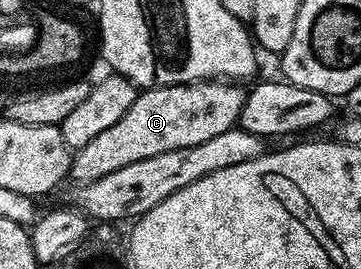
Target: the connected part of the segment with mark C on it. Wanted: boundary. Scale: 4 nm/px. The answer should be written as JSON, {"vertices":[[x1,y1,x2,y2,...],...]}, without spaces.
{"vertices":[[202,81,195,85,158,85,155,89,142,89,131,104,130,110,118,122,91,139,82,149,72,154,69,177,77,183,94,181,119,167,128,167,130,163,139,163,139,159,151,159,151,155,163,155,163,151,175,151,183,147,195,147,223,135,223,131,234,128,243,117,247,105,247,93,240,84,220,81]]}

